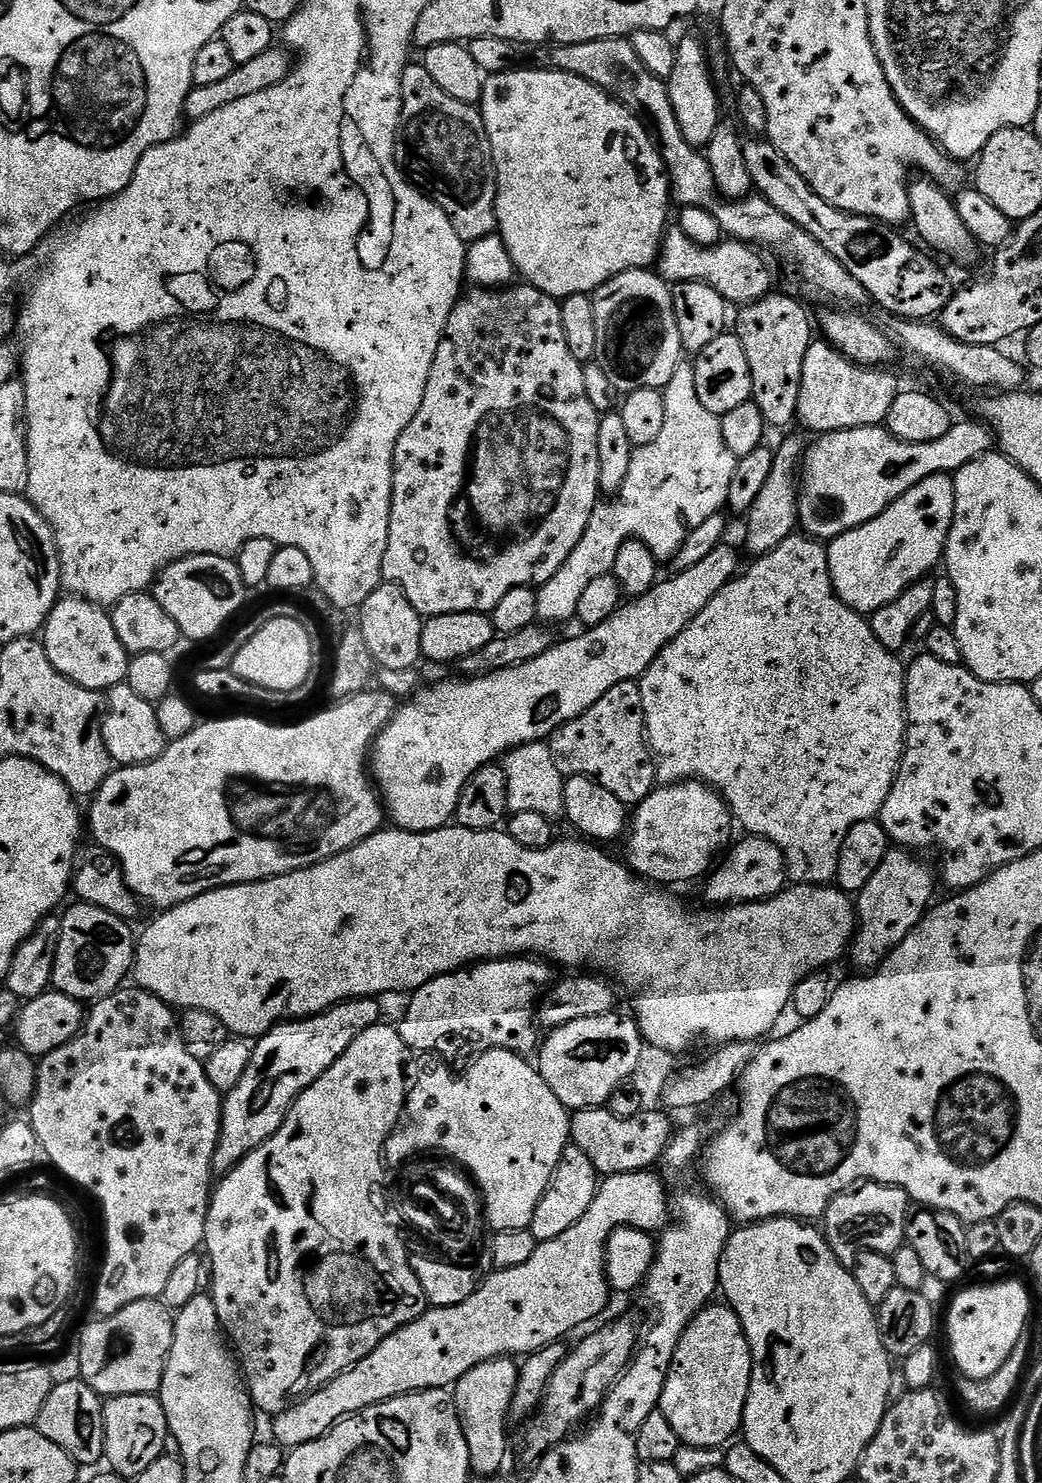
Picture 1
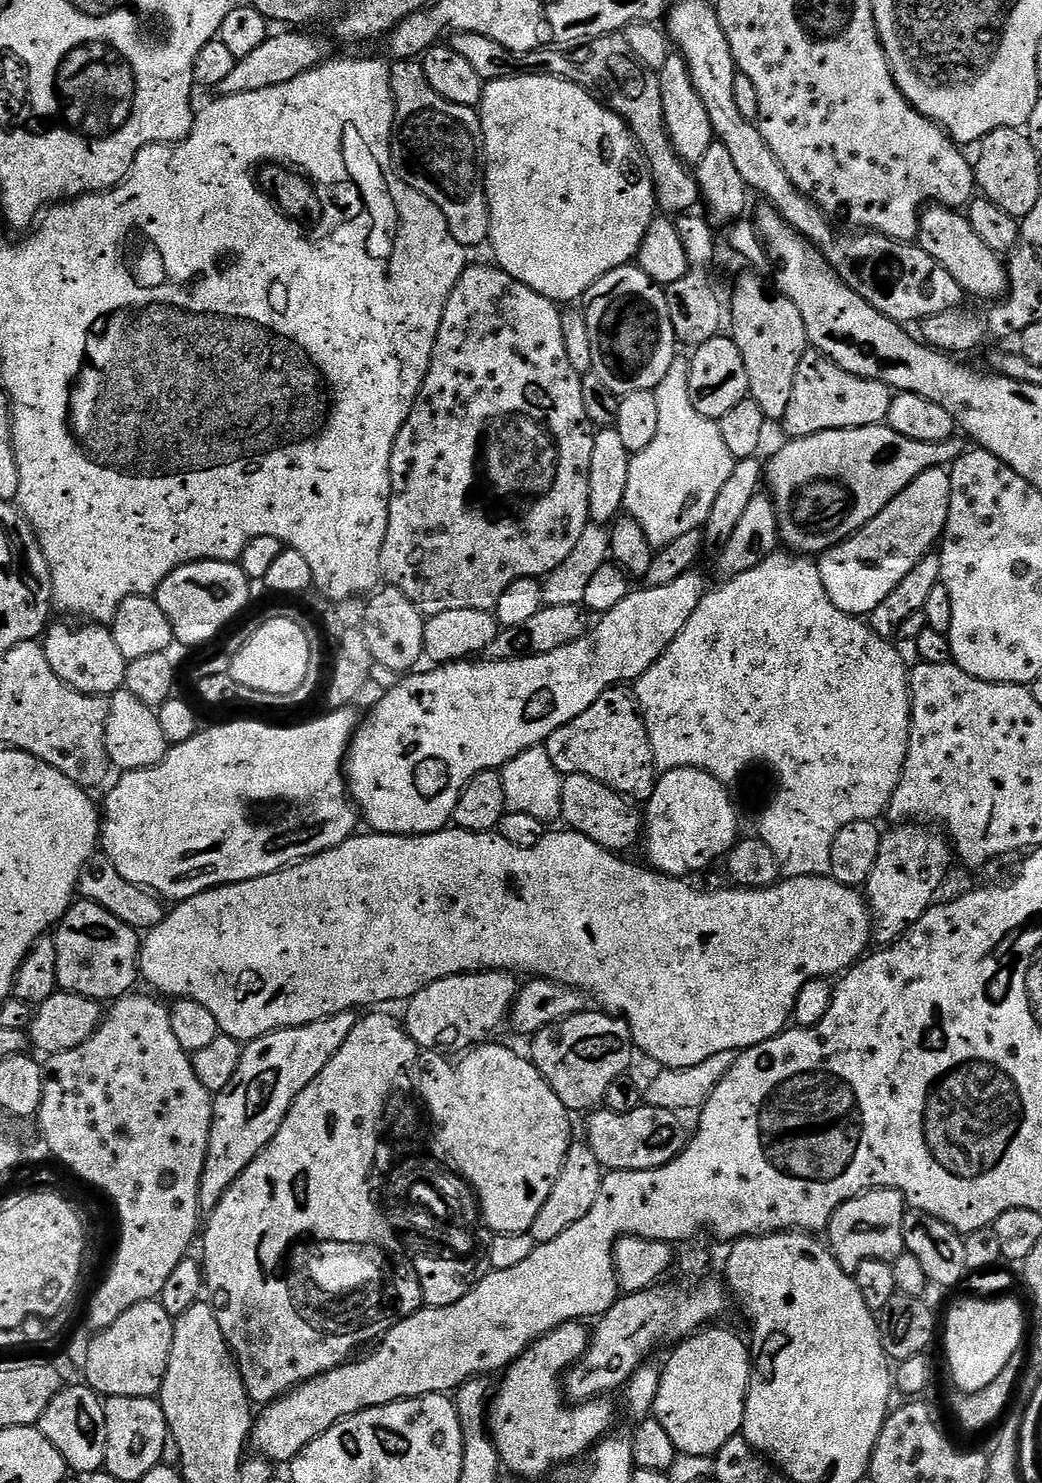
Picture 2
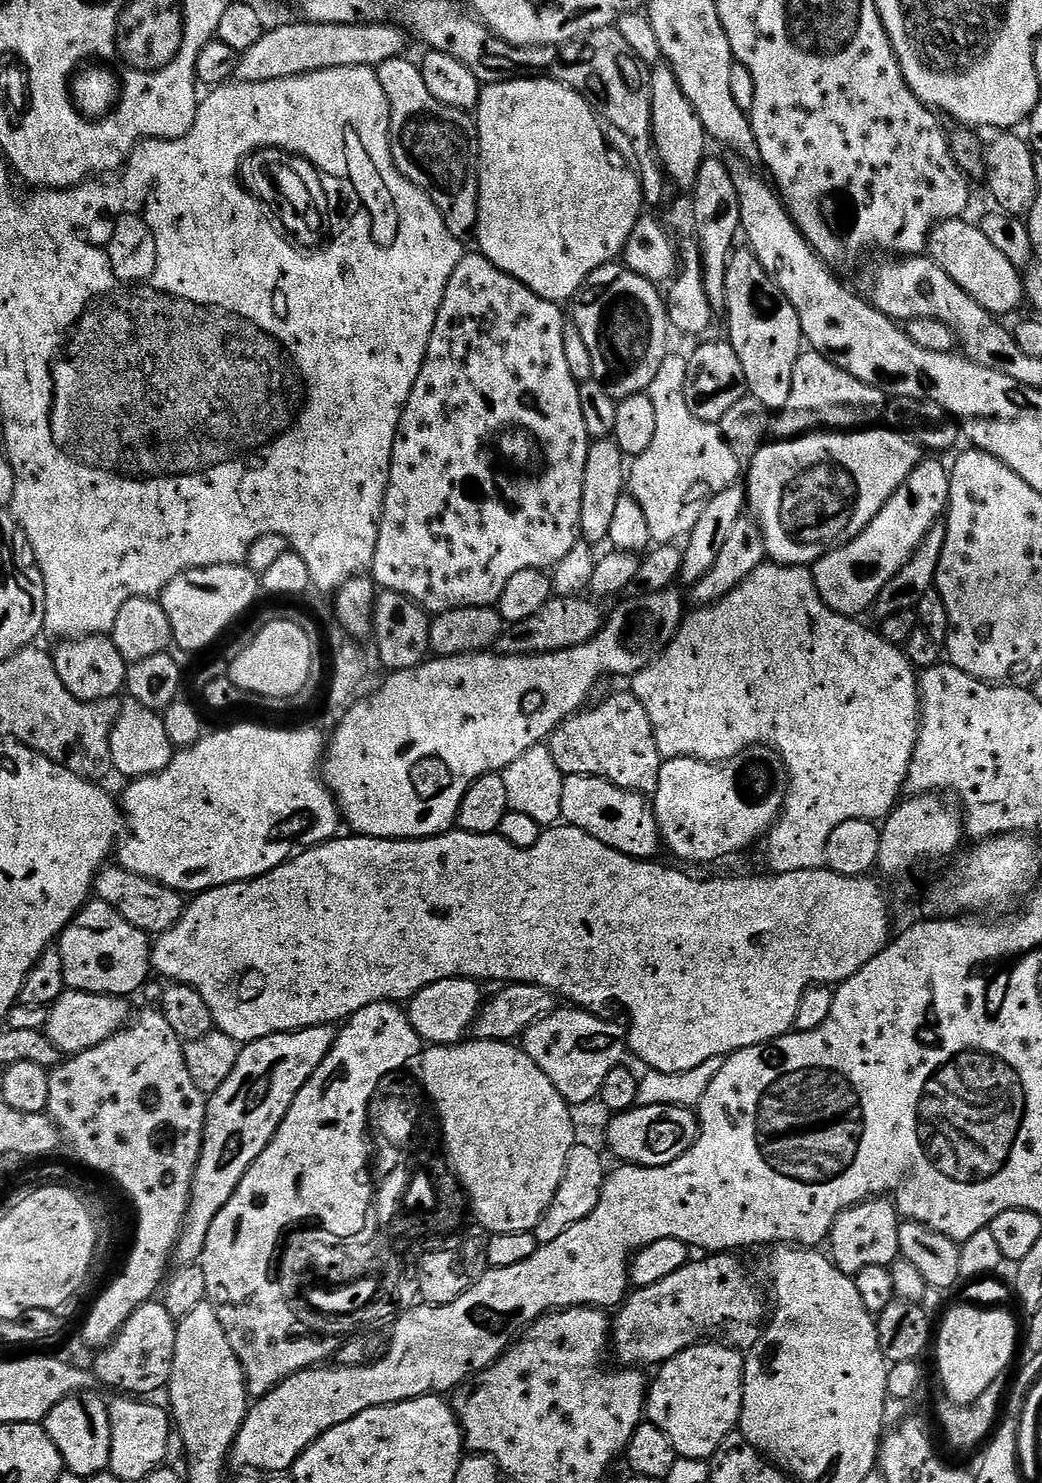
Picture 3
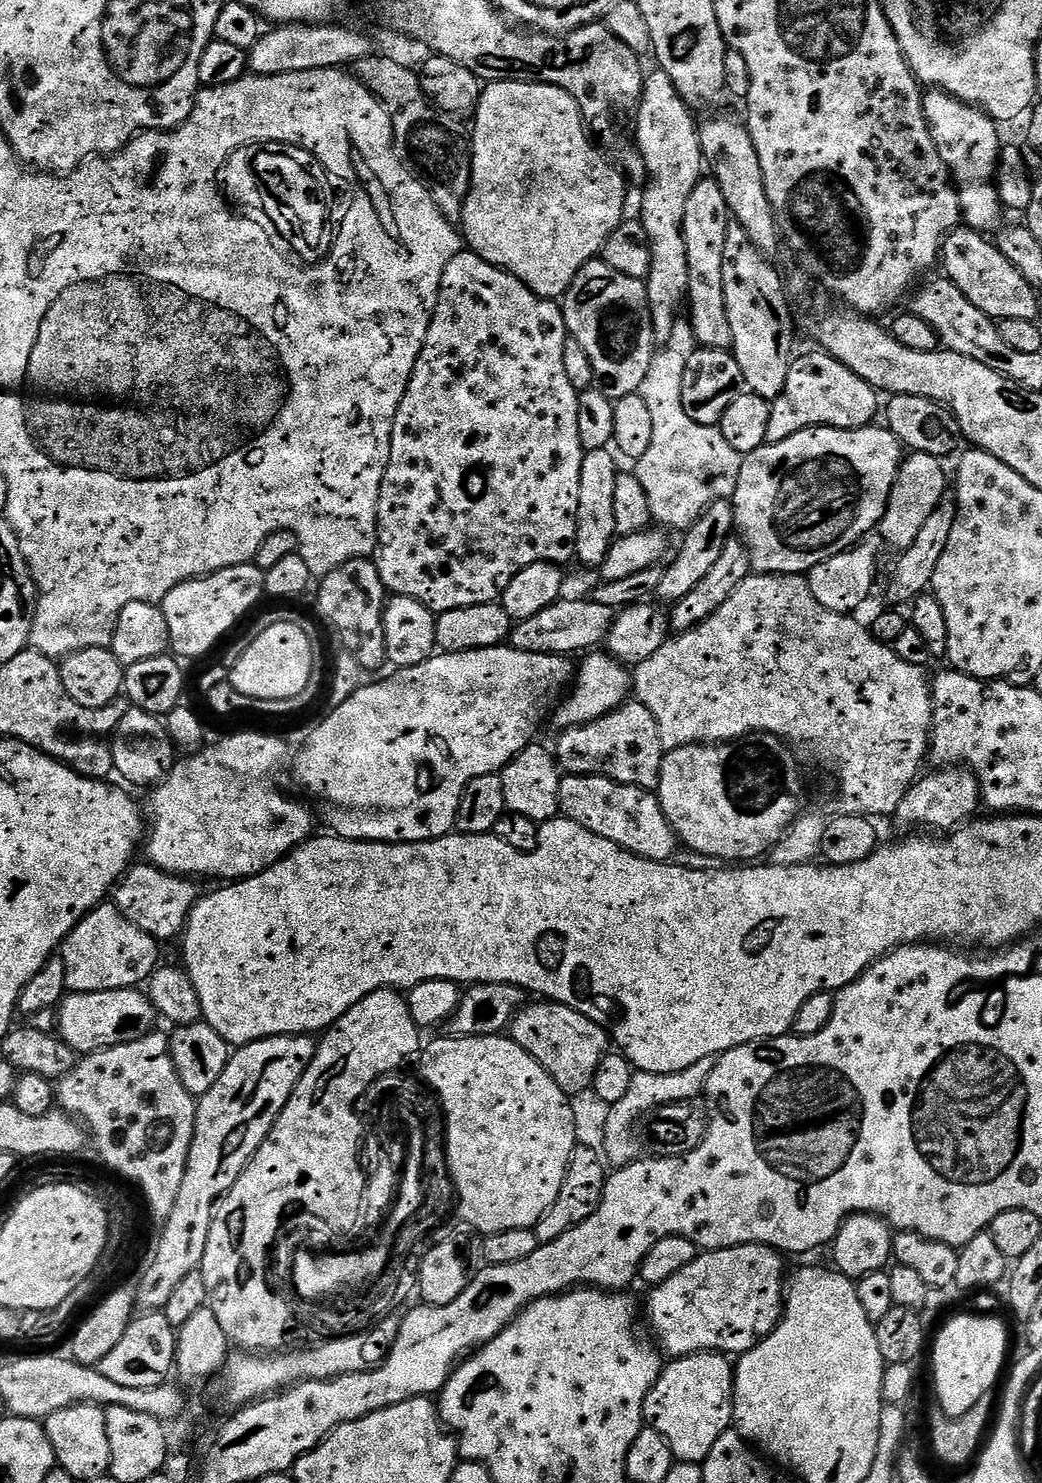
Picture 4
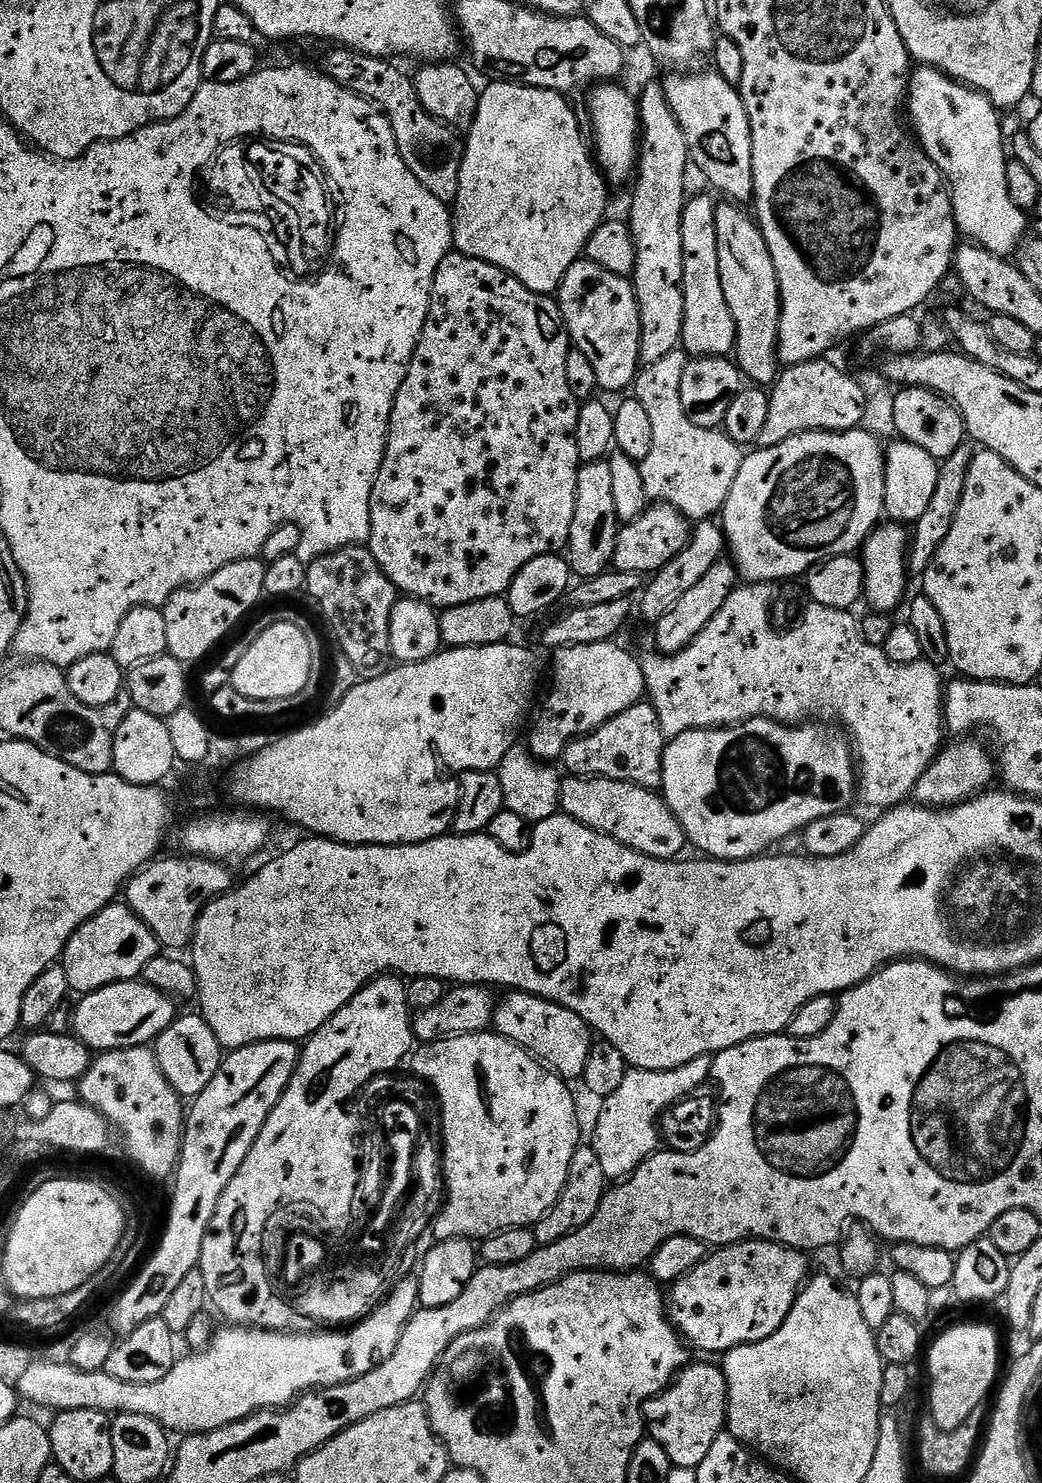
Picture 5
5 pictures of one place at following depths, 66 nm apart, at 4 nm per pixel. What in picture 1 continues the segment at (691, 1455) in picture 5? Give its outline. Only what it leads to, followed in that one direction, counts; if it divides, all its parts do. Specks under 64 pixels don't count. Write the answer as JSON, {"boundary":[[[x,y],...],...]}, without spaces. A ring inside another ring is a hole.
{"boundary":[[[709,1303],[707,1308],[703,1308],[688,1322],[682,1338],[678,1338],[678,1350],[674,1350],[674,1362],[670,1362],[670,1374],[666,1378],[658,1409],[662,1414],[666,1414],[681,1444],[703,1448],[724,1448],[733,1439],[731,1436],[741,1431],[744,1407],[752,1381],[752,1351],[742,1322],[727,1303],[716,1303]]]}

